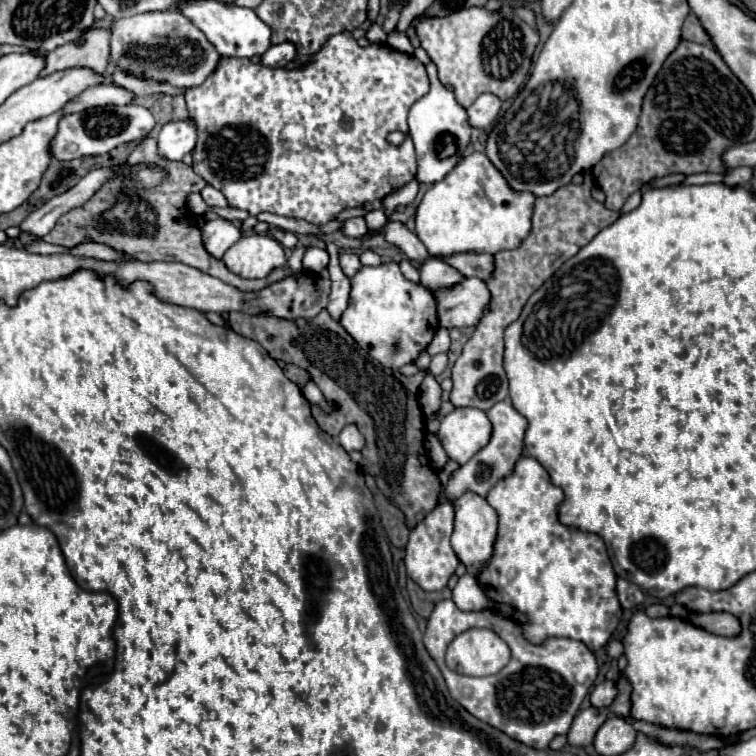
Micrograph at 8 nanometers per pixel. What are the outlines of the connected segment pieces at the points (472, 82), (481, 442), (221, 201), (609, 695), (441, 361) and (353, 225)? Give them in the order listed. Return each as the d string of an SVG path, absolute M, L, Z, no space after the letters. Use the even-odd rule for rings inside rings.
M466 7L440 19L418 19L416 31L438 67L440 83L452 87L462 107L470 107L482 93L498 95L500 101L514 97L528 75L538 43L536 17L528 7L502 7L496 13L484 7Z
M462 407L442 417L438 439L446 455L458 465L464 465L490 441L490 433L492 425L484 411Z
M206 185L202 191L200 191L202 199L210 205L210 207L228 207L228 201L224 199L224 195L220 195L220 191L216 191L212 185Z
M602 681L590 693L590 703L592 703L592 707L608 707L614 701L616 693L618 693L618 689L616 689L614 681Z
M446 353L434 355L432 361L430 361L430 373L432 375L440 375L446 369L446 365L448 365L448 355Z
M352 217L352 219L344 221L342 227L340 227L340 233L342 233L342 235L354 237L354 239L362 239L362 237L366 235L366 231L368 231L368 229L366 229L364 217Z

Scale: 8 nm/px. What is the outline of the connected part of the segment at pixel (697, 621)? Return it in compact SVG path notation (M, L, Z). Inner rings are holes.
M690 613L690 621L700 629L724 637L736 637L742 631L740 621L730 613Z

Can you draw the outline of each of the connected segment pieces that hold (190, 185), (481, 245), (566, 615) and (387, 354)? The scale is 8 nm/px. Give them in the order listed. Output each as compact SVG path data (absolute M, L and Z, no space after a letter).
M148 137L142 143L138 143L138 147L134 149L134 153L126 159L124 167L136 167L136 165L152 165L152 167L160 167L166 171L166 177L160 185L152 187L152 189L142 189L138 187L134 181L128 181L122 175L114 175L110 181L106 181L94 195L90 201L86 201L84 205L70 209L68 213L64 213L56 227L44 235L42 239L54 245L62 245L62 247L76 247L84 241L94 241L94 243L102 243L108 245L124 255L130 255L134 259L140 261L152 261L152 259L160 259L160 261L180 261L184 265L196 267L212 277L218 277L220 281L224 281L226 285L232 285L244 293L256 293L262 291L264 287L282 281L290 271L286 267L278 267L274 269L268 277L264 279L242 279L234 273L230 273L226 269L226 265L212 257L200 239L200 229L188 223L188 209L186 209L186 195L192 191L200 191L200 187L204 187L204 179L200 179L190 165L182 163L182 161L166 161L160 159L158 151L156 151L156 139Z
M486 153L462 157L444 181L434 183L422 197L416 215L416 235L430 257L452 257L454 253L498 253L516 249L530 233L534 193L514 191Z
M522 455L516 461L514 471L500 479L486 495L486 501L498 513L498 535L494 553L480 569L476 581L490 601L510 605L526 617L526 623L520 627L530 643L540 645L548 637L568 637L582 641L590 651L598 651L608 643L622 617L622 607L616 595L616 573L608 549L598 535L576 531L558 521L556 509L562 499L564 493L560 487L552 485L548 471L536 459Z
M384 263L378 267L362 267L352 279L352 291L350 291L350 305L342 313L340 323L342 327L356 339L356 343L376 361L380 361L386 367L400 369L406 363L414 363L418 355L430 345L434 333L438 331L438 315L436 315L436 299L432 293L416 283L410 283L402 273L398 263Z

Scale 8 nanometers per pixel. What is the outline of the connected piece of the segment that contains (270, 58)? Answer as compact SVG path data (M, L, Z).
M280 43L280 45L272 45L260 57L260 63L264 67L284 67L284 65L292 63L294 57L296 57L296 47L292 43Z

